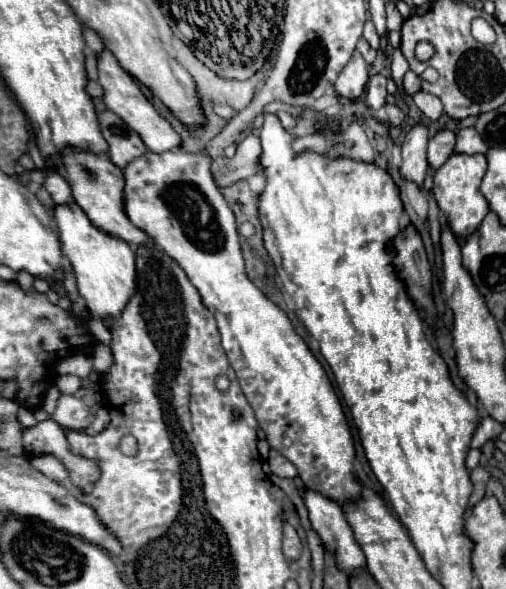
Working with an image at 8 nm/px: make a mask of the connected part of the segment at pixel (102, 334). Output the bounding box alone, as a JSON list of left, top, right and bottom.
[89,319,111,347]

